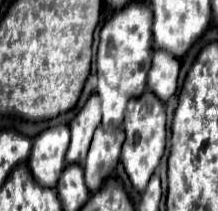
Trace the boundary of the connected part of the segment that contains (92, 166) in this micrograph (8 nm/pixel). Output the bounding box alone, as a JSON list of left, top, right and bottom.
[83,127,123,191]

